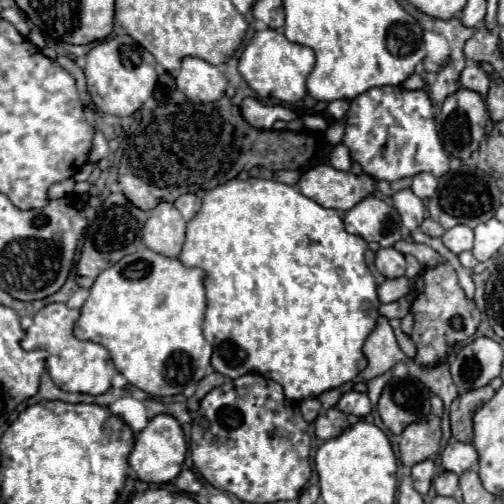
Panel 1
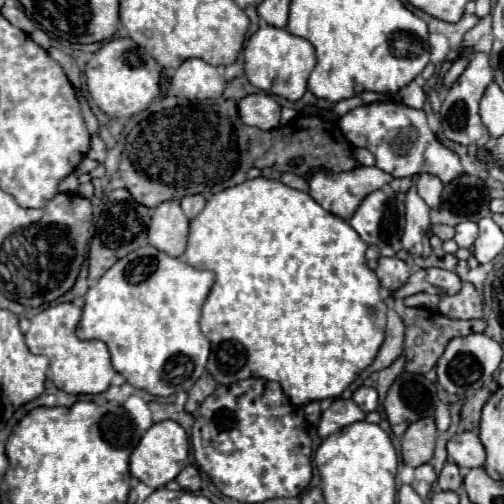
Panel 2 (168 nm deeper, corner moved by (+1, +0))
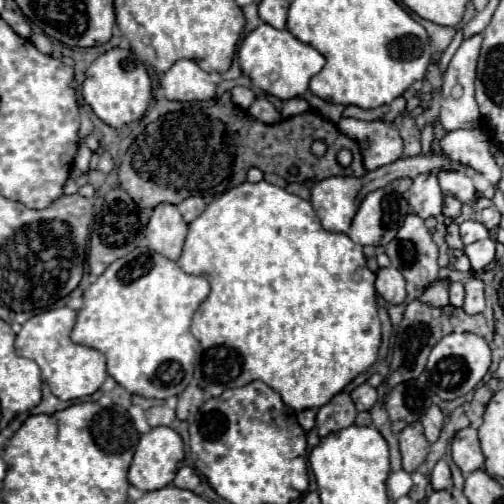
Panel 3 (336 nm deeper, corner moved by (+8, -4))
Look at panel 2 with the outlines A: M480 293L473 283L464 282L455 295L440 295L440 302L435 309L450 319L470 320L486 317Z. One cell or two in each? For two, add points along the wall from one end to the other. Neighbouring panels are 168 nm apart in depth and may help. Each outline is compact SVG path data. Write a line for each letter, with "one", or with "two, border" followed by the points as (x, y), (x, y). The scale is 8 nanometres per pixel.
A: one

